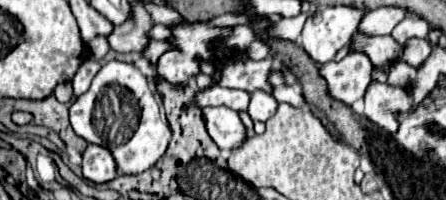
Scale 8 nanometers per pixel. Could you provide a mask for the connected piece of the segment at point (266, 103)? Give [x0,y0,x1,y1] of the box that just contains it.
[249,91,279,121]

